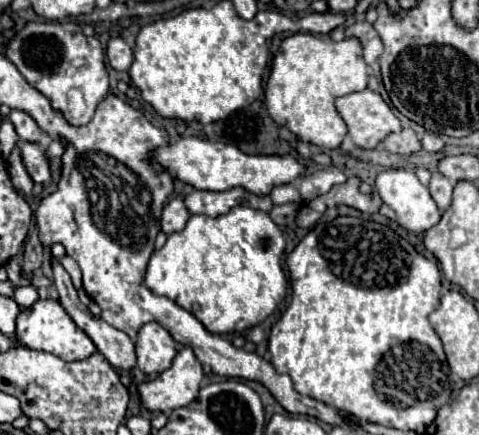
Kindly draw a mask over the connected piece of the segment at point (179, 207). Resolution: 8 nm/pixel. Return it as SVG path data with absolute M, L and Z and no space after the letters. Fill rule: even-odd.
M175 197L163 209L163 215L161 215L161 231L165 235L171 235L175 231L183 231L183 227L185 227L185 223L187 223L189 217L191 215L189 215L183 199L181 197Z

